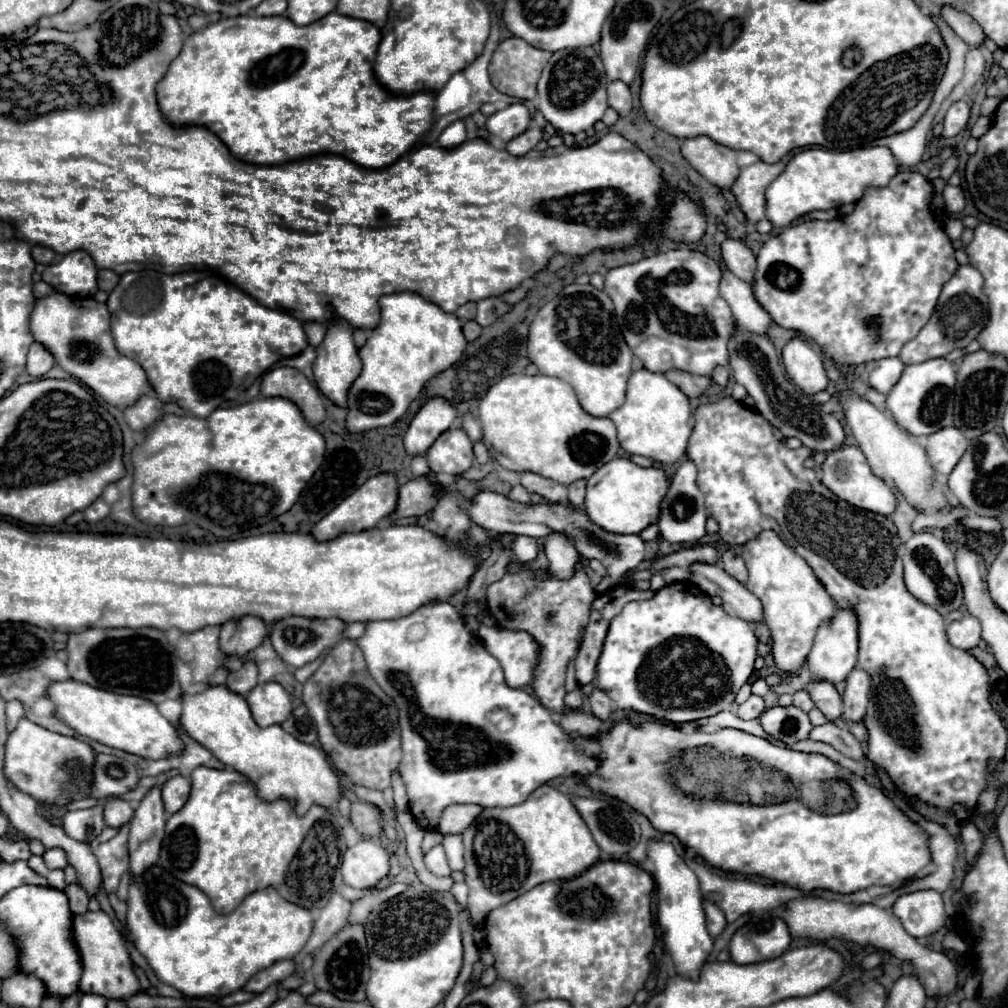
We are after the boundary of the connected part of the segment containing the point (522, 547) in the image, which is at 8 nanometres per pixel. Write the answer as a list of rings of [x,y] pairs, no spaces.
[[[518,535],[514,537],[512,543],[512,557],[520,563],[530,563],[534,561],[538,555],[538,543],[534,537],[526,537],[526,535]]]

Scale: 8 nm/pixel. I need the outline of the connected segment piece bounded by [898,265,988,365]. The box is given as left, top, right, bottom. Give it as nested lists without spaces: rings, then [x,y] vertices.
[[[960,265],[952,279],[944,283],[942,293],[938,297],[938,305],[930,317],[930,321],[920,329],[920,333],[908,341],[902,351],[900,351],[900,361],[910,365],[910,363],[922,363],[934,357],[944,357],[946,353],[954,349],[964,349],[976,335],[984,329],[988,323],[988,301],[986,295],[982,293],[982,275],[976,267],[972,265]]]

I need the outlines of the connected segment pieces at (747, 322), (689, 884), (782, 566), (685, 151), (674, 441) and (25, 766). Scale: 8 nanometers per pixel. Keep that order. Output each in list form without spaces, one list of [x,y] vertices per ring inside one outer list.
[[[722,267],[722,279],[720,279],[720,295],[726,299],[726,303],[732,309],[732,315],[738,325],[742,325],[746,331],[756,335],[766,335],[772,319],[770,315],[760,307],[760,303],[754,297],[752,285],[744,283],[732,271]]]
[[[650,839],[646,843],[646,859],[652,867],[652,879],[656,883],[658,895],[658,925],[664,935],[664,945],[672,955],[676,971],[684,977],[698,977],[700,967],[712,951],[712,937],[706,931],[706,919],[702,909],[702,895],[694,871],[676,853],[672,843]]]
[[[764,531],[748,541],[742,549],[742,559],[748,567],[746,587],[762,601],[764,623],[772,635],[774,663],[780,671],[794,673],[806,661],[820,623],[832,619],[838,607],[814,575],[812,567],[786,547],[774,531]]]
[[[692,137],[682,141],[682,155],[700,171],[712,185],[720,189],[732,189],[740,167],[736,163],[738,151],[724,147],[710,137]]]
[[[646,369],[634,371],[628,379],[626,403],[612,411],[610,419],[616,425],[620,447],[630,455],[644,455],[656,463],[672,465],[686,453],[688,437],[692,433],[692,409],[688,397],[662,373]]]
[[[26,717],[20,719],[20,723],[8,735],[6,741],[6,763],[4,763],[6,779],[10,779],[20,791],[32,795],[44,805],[68,803],[78,793],[80,797],[84,797],[92,785],[92,765],[94,751],[90,745],[74,737],[52,733],[28,721]]]

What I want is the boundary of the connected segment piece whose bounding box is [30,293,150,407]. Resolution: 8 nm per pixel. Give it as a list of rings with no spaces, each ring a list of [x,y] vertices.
[[[50,293],[48,297],[36,299],[30,331],[34,341],[54,355],[56,365],[90,387],[106,403],[128,407],[138,395],[150,393],[144,369],[134,359],[128,359],[116,351],[110,333],[110,315],[104,303],[98,303],[92,297],[80,299],[62,293]]]

